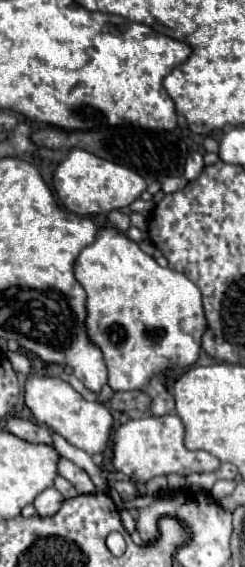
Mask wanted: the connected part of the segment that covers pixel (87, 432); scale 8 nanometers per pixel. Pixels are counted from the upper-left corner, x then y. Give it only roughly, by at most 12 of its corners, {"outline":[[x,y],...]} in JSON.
{"outline":[[31,373],[25,405],[39,425],[89,455],[113,417],[59,377]]}

